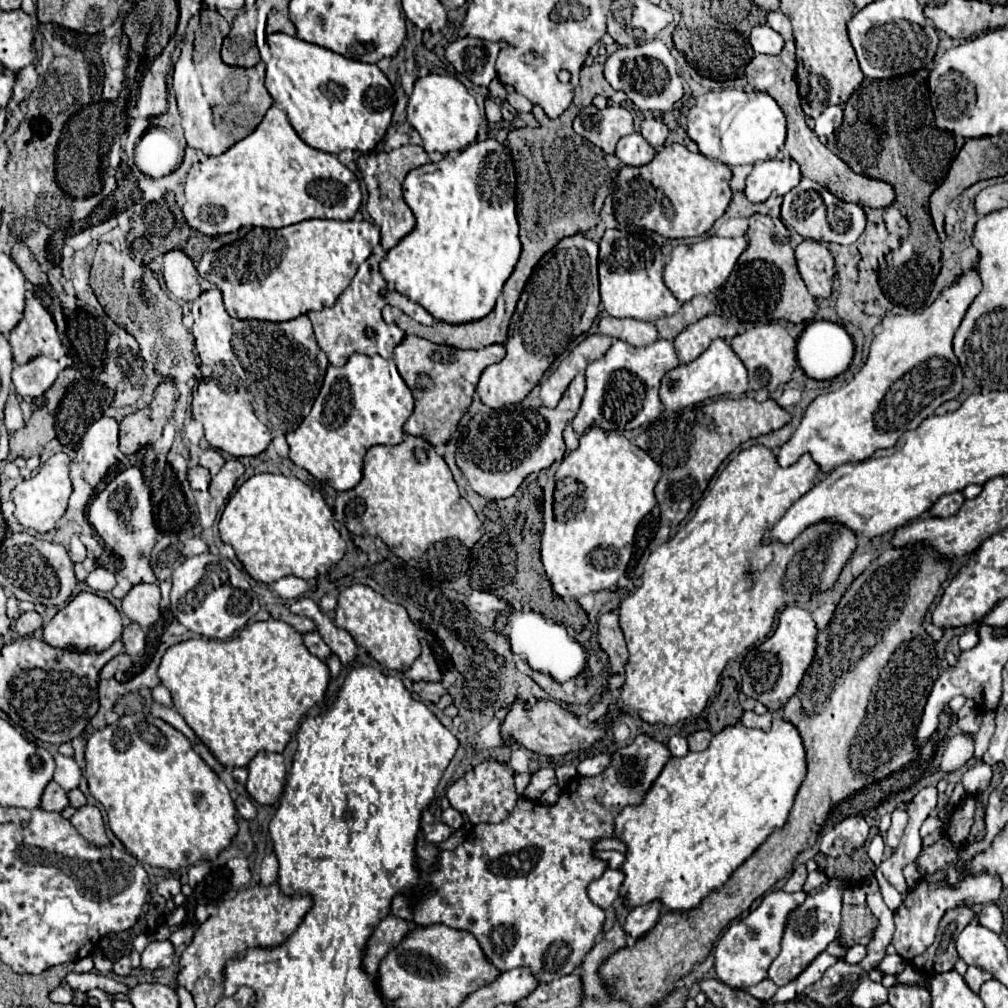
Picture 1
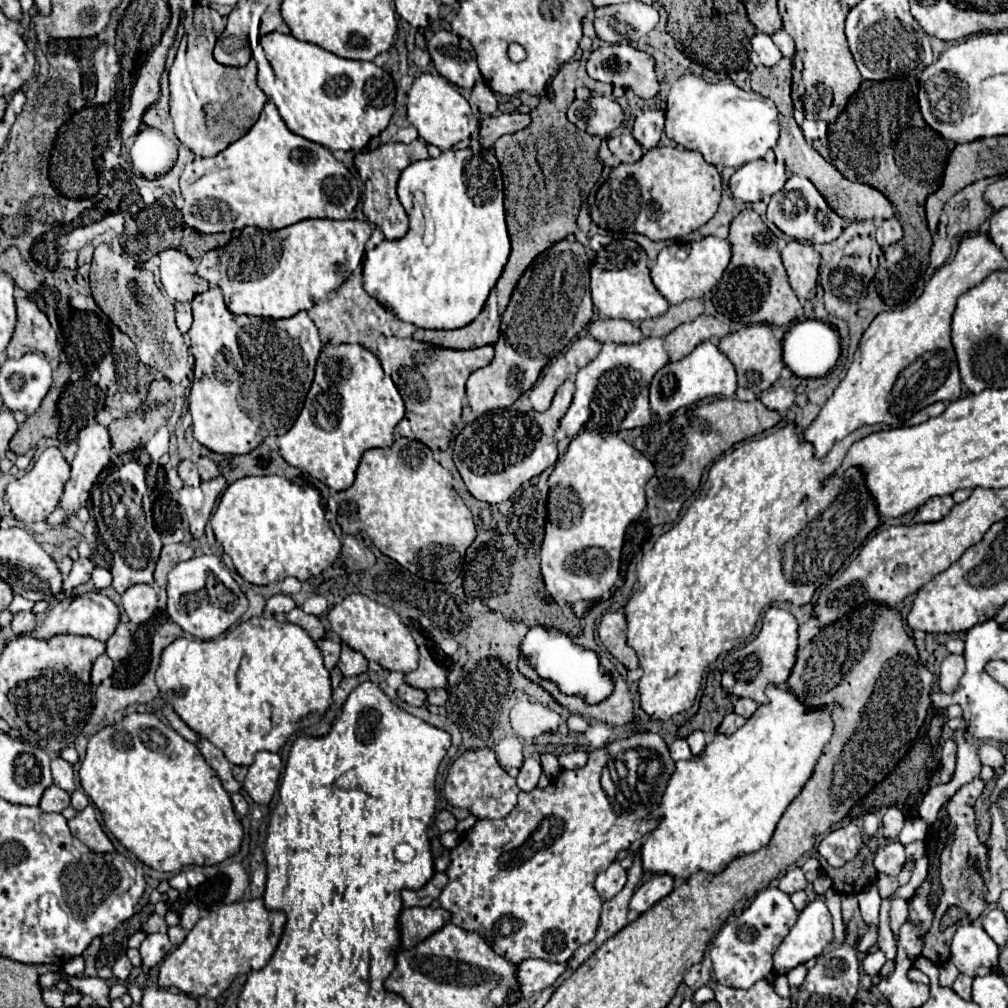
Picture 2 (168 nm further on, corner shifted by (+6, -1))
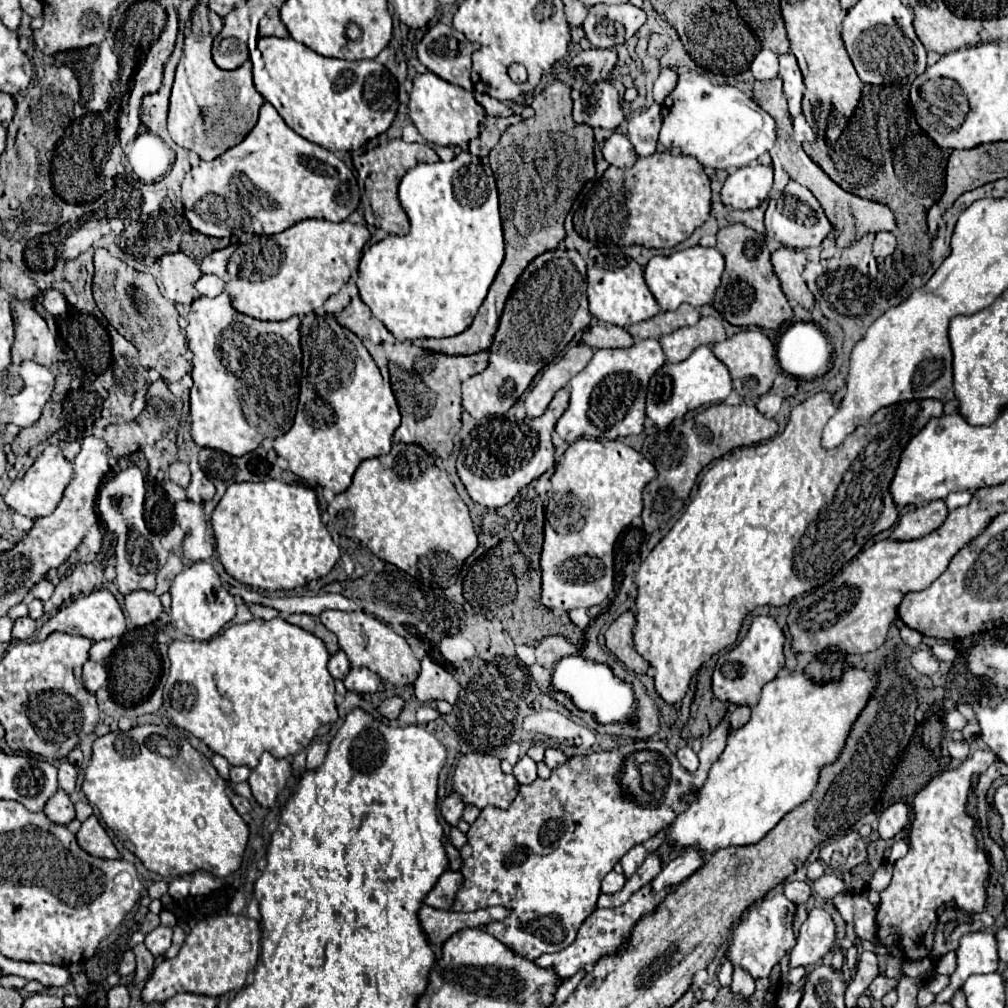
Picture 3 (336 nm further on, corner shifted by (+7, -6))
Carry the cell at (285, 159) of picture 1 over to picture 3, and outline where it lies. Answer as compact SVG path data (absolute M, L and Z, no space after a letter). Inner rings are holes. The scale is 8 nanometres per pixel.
M263 103L257 125L239 145L189 171L181 199L187 221L203 235L231 237L235 229L275 235L303 219L345 221L359 205L359 187L335 153L297 135L271 103Z

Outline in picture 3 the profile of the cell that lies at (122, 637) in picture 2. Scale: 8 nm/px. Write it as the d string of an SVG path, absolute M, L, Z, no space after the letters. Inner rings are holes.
M107 639L107 641L93 643L93 647L89 649L89 659L97 661L97 663L105 663L111 657L111 653L115 651L117 643L119 643L119 639Z

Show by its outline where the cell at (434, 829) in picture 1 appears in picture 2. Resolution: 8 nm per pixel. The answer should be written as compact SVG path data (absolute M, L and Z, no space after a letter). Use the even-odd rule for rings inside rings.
M444 810L444 812L440 812L440 814L436 816L434 824L436 824L436 828L440 830L440 834L444 834L444 832L450 832L450 830L456 828L456 818L454 818L448 810Z

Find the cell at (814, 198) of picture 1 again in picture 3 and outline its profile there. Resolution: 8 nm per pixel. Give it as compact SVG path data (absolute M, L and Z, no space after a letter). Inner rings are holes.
M789 181L789 185L783 191L771 193L769 207L765 213L765 225L775 233L775 239L779 243L783 243L785 247L793 247L793 249L815 247L831 233L831 223L825 217L819 201L813 197L813 193L807 187L795 181Z

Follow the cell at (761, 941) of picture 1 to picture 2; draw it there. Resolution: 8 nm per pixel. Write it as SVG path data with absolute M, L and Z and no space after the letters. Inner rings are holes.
M778 888L762 890L754 902L732 922L724 924L722 930L710 944L712 970L720 984L730 988L750 988L762 978L772 976L772 954L788 930L796 924L798 910L790 902L790 896Z

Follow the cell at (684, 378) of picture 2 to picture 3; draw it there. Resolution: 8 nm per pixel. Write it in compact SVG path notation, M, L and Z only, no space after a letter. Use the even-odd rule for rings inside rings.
M697 347L681 363L665 363L655 371L647 389L647 417L659 427L665 429L673 419L683 417L687 411L693 411L707 403L721 403L731 393L731 375L727 367L713 355L711 347Z

